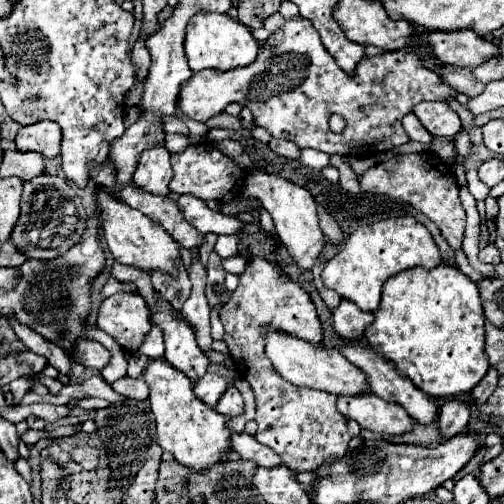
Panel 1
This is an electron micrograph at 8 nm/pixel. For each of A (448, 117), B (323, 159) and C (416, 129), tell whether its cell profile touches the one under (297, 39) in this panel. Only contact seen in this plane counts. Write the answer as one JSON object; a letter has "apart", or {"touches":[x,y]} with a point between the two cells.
{"A":{"touches":[428,101]},"B":{"touches":[317,150]},"C":{"touches":[403,125]}}

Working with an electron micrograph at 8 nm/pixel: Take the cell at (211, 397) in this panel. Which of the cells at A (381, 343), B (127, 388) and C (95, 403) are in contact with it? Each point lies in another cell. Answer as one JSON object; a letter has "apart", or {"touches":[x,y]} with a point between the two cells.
{"A":"apart","B":"apart","C":"apart"}

